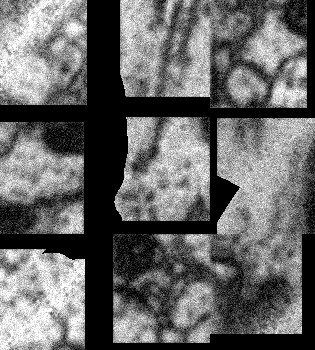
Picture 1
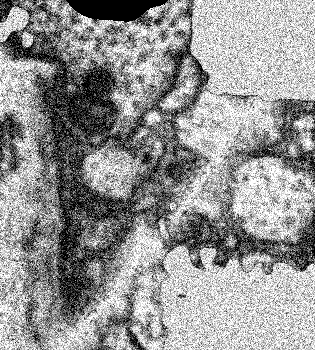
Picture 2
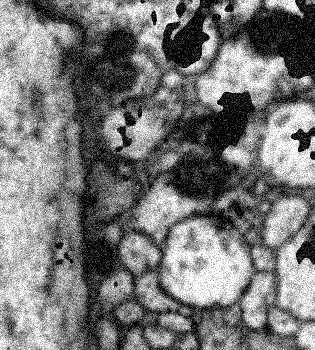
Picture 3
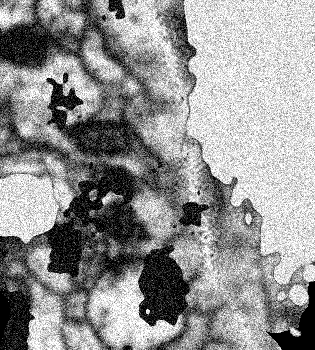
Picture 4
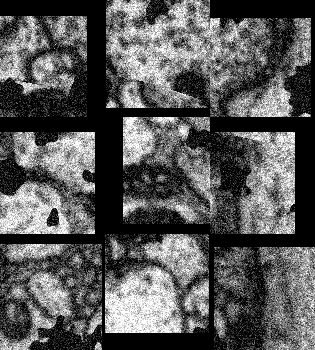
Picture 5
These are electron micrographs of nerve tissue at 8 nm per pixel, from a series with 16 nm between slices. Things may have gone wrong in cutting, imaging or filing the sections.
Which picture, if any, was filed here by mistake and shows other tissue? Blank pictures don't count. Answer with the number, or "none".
none

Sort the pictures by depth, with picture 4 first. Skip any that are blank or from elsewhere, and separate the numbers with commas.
4, 5, 3, 2, 1

